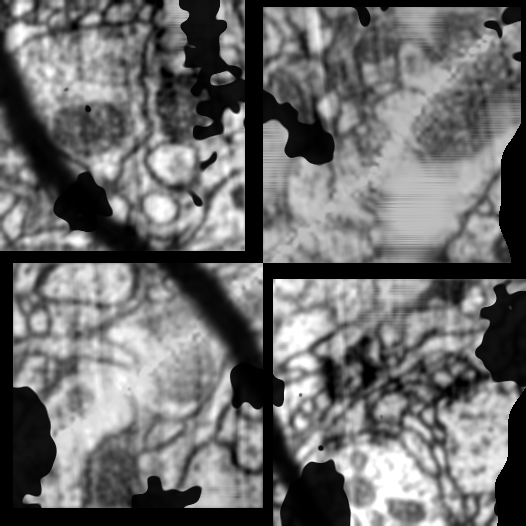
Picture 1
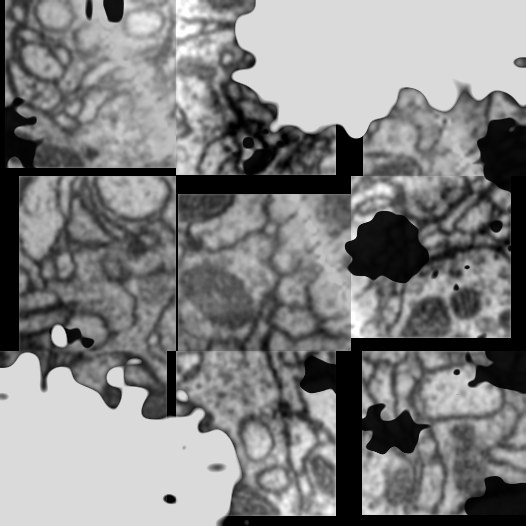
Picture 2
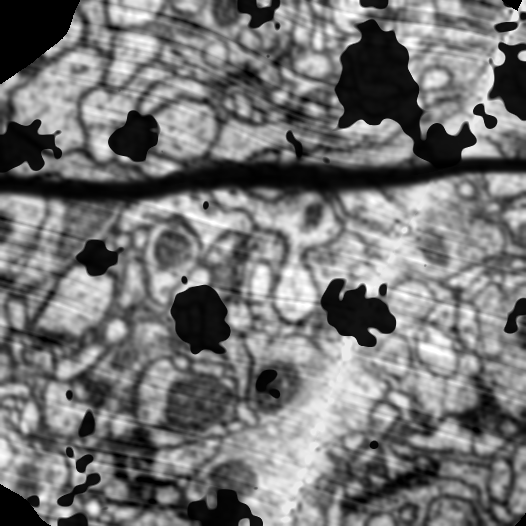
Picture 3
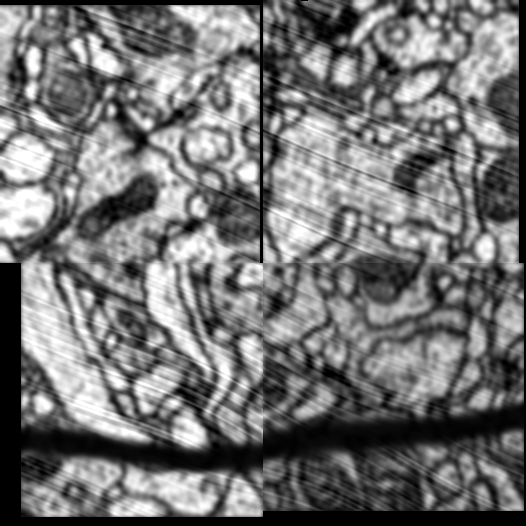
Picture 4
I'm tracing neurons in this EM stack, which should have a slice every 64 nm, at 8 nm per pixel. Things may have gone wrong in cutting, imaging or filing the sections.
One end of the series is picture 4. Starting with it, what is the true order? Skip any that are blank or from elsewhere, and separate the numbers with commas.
4, 3, 1, 2

